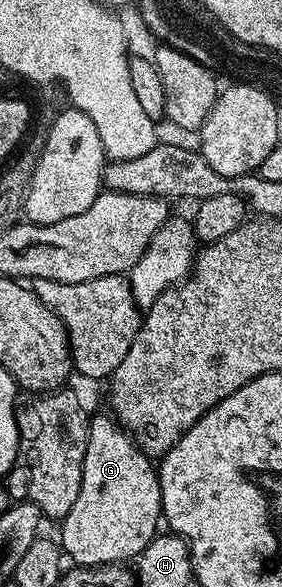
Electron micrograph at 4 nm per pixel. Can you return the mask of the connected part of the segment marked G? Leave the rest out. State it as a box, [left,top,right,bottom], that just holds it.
[60,416,161,567]

